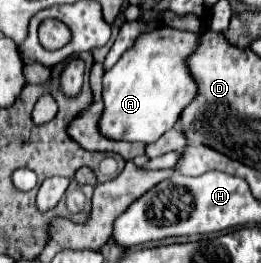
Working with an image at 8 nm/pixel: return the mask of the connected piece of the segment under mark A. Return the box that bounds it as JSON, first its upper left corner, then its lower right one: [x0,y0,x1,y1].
[101,21,201,143]

